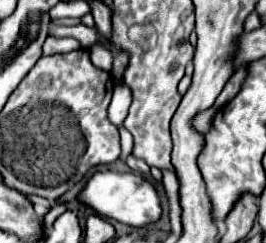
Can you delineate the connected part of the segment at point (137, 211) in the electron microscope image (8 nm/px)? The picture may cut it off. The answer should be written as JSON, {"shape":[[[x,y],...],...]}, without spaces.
{"shape":[[[110,170],[97,171],[84,186],[80,200],[86,206],[90,206],[94,212],[98,212],[100,216],[104,216],[108,220],[118,220],[118,222],[128,224],[128,226],[148,226],[148,224],[158,222],[162,216],[160,196],[158,196],[154,184],[150,184],[138,172],[116,174]]]}

